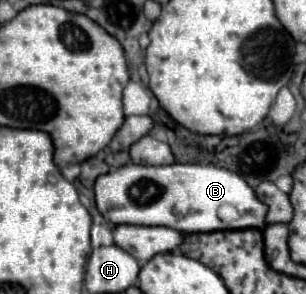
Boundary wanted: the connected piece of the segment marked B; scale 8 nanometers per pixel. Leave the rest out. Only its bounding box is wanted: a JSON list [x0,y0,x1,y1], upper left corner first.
[94,162,268,234]

